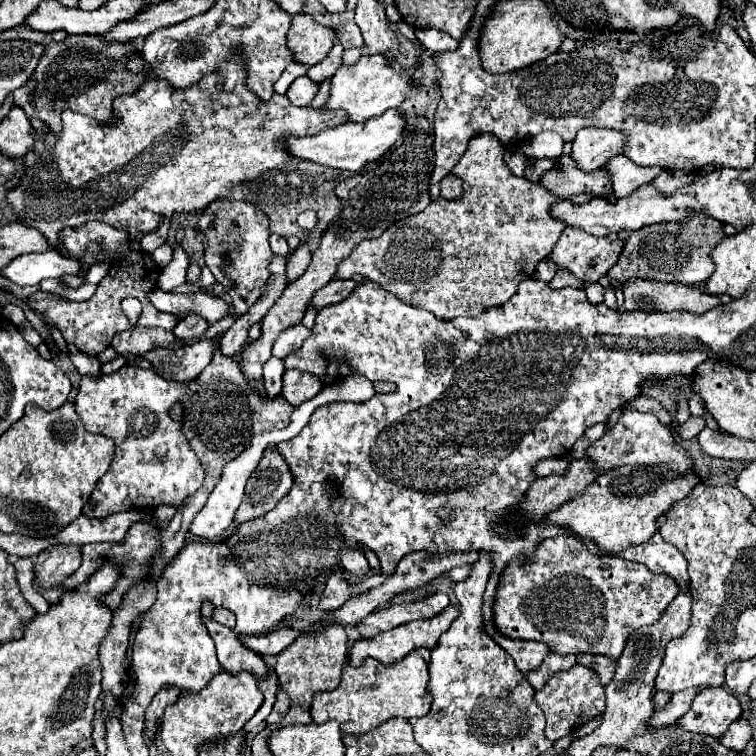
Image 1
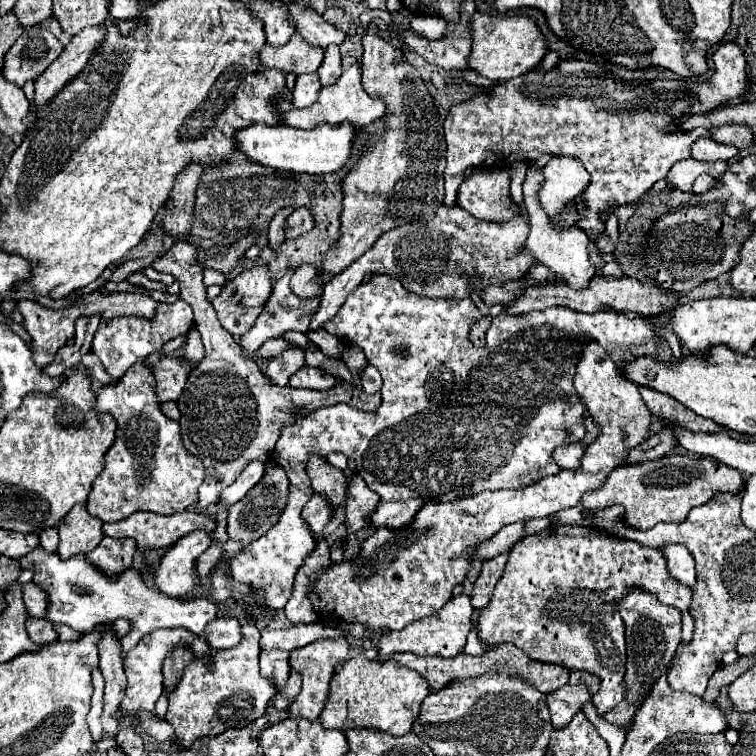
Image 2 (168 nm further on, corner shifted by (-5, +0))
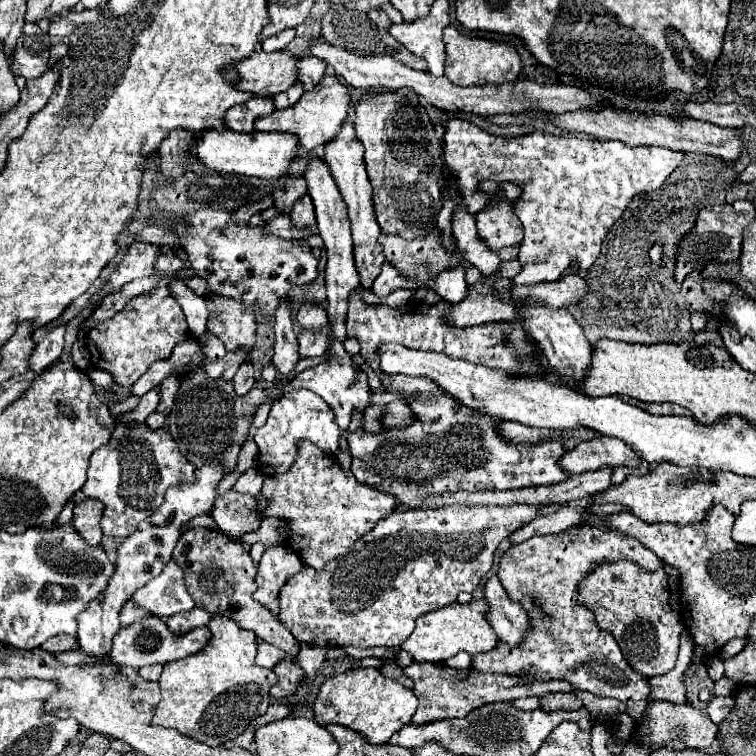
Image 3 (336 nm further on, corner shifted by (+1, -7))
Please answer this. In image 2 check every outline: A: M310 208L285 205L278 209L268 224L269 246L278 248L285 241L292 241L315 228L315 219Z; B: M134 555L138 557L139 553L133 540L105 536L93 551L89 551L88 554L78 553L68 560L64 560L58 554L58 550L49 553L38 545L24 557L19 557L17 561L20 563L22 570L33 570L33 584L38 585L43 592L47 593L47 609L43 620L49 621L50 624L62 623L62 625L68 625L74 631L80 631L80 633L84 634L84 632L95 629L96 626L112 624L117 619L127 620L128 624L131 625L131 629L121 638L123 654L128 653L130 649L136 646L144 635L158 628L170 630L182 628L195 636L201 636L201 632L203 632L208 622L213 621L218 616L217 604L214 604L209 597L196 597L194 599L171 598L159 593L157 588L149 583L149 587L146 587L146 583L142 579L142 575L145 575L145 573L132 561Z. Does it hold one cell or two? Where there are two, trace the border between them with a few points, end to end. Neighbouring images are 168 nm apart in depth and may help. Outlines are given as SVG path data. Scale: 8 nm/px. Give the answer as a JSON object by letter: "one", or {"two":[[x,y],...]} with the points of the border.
{"A":{"two":[[297,207],[284,221],[284,238],[286,240]]},"B":{"two":[[87,554],[97,566],[111,576],[134,565]]}}

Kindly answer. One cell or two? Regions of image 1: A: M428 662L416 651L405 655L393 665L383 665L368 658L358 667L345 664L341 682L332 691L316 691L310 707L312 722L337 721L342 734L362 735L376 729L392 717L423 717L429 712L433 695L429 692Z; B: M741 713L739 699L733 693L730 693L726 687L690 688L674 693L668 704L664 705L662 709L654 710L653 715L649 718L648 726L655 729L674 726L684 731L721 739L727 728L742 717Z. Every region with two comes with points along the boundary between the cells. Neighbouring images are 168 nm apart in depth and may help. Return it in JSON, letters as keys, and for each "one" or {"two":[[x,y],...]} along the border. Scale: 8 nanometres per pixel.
{"A":"one","B":{"two":[[701,689],[692,699],[686,711],[674,723],[674,726]]}}

